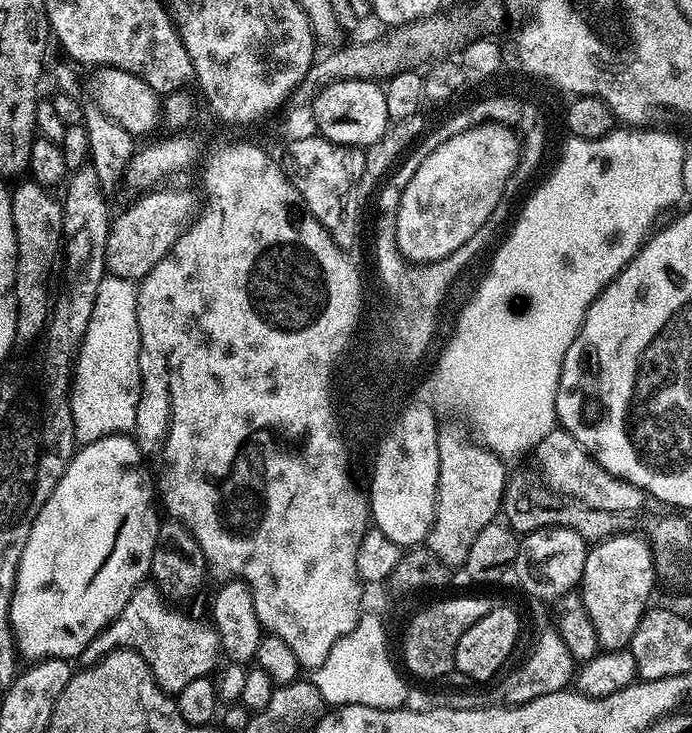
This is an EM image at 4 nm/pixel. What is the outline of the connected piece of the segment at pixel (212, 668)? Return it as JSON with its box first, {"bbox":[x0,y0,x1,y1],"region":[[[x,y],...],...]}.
{"bbox":[79,583,222,694],"region":[[[155,583],[139,584],[130,594],[122,614],[107,624],[86,646],[79,656],[81,665],[96,664],[118,648],[130,648],[150,666],[158,686],[169,694],[179,694],[182,686],[194,682],[194,678],[212,676],[217,671],[216,663],[222,660],[220,638],[207,619],[195,620],[176,608],[171,608],[163,592]]]}

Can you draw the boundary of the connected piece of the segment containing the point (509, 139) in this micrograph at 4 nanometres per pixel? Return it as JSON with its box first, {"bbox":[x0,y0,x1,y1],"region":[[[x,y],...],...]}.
{"bbox":[397,123,521,266],"region":[[[487,123],[447,138],[432,154],[427,155],[401,192],[401,204],[397,212],[397,253],[409,265],[417,266],[438,262],[462,246],[486,222],[499,200],[504,198],[506,184],[519,160],[521,141],[521,137],[511,127]]]}

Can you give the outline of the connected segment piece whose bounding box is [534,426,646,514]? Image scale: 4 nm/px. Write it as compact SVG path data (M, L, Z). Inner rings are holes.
M558 426L550 434L546 434L546 438L542 438L542 442L536 445L534 455L544 471L543 479L547 487L562 496L579 500L581 504L594 510L606 510L617 514L636 512L643 506L644 500L646 501L646 494L642 489L610 474L610 470L601 466L565 428Z

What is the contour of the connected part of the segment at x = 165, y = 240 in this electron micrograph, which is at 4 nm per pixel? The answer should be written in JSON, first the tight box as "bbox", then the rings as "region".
{"bbox":[105,186,198,282],"region":[[[164,186],[159,190],[145,192],[136,200],[120,217],[111,221],[108,237],[106,238],[106,262],[105,269],[111,275],[120,278],[126,278],[133,282],[139,282],[144,279],[146,274],[150,274],[150,270],[154,270],[154,266],[158,266],[158,262],[162,262],[162,258],[166,258],[166,254],[174,246],[174,242],[178,242],[178,238],[182,238],[182,234],[188,229],[189,224],[196,221],[198,215],[198,206],[196,208],[196,196],[192,192],[187,192],[184,188],[168,188],[172,186]]]}

